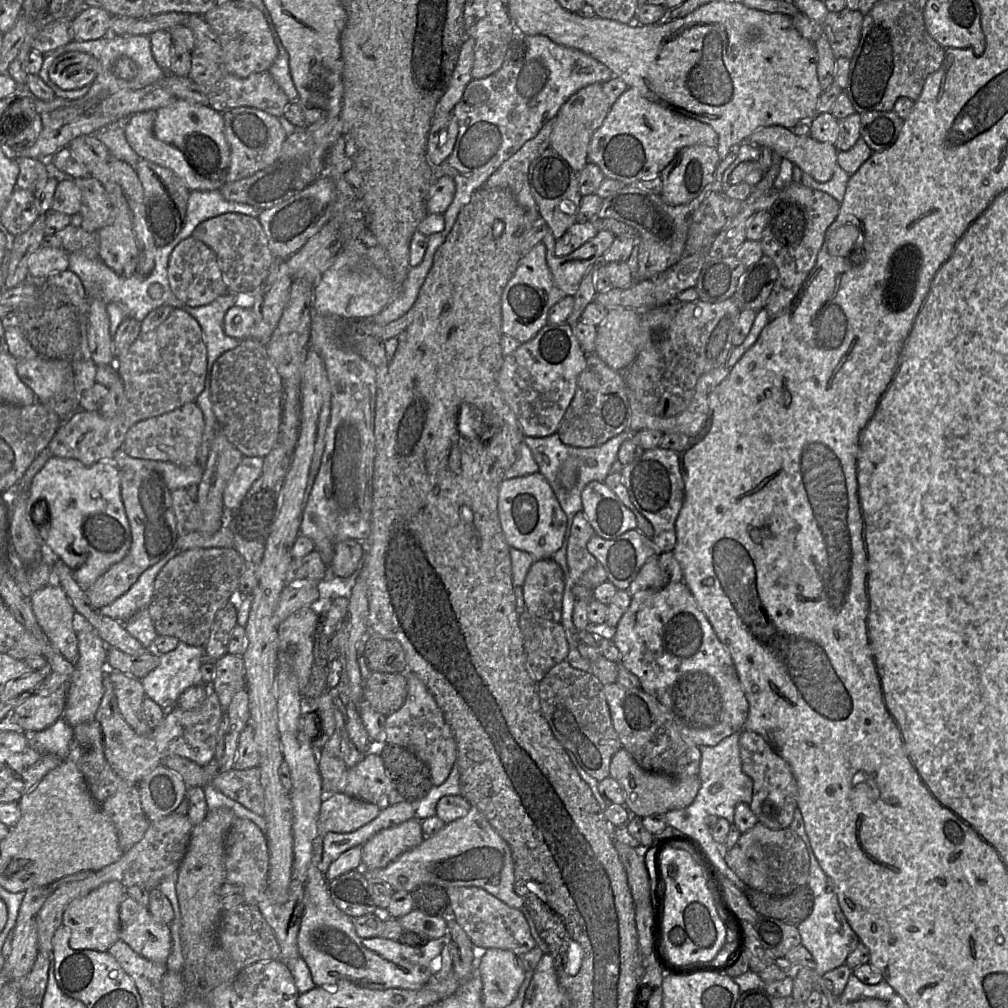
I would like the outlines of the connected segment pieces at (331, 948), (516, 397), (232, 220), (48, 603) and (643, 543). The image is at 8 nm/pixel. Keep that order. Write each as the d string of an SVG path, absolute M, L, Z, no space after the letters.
M311 862L304 882L304 912L298 933L300 957L306 962L316 986L332 990L340 980L348 980L368 989L384 990L389 988L420 989L431 982L447 978L452 971L450 941L447 935L427 939L422 945L409 946L398 941L381 937L361 938L357 935L352 918L339 910L333 903L325 875Z
M564 323L546 324L532 339L504 356L498 387L525 436L546 437L557 432L574 397L586 355L572 331L572 325Z
M241 213L222 214L201 222L192 236L214 252L229 291L236 295L251 295L259 290L274 257L257 217Z
M48 584L29 597L33 612L51 644L75 664L79 655L75 610L66 592L59 585Z
M638 529L628 530L614 539L595 534L587 549L603 566L607 581L619 590L628 590L647 560L660 553L651 538Z

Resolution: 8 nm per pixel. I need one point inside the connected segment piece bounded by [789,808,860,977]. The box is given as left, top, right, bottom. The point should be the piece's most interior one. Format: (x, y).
(825, 933)

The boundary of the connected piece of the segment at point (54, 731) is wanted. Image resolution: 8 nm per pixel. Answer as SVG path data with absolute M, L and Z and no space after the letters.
M63 717L44 730L25 734L28 735L30 746L40 753L52 754L61 759L69 756L73 727Z

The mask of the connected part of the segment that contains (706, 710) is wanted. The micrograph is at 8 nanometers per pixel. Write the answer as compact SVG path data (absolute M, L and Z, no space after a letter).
M683 581L665 585L657 591L639 591L633 594L628 609L625 611L615 628L616 632L613 637L613 642L620 652L619 663L639 679L640 688L644 692L654 696L663 706L665 706L672 715L676 726L684 738L690 739L696 746L715 746L724 738L744 729L748 716L748 702L735 663L731 654L719 640L707 617L698 607L691 591Z

